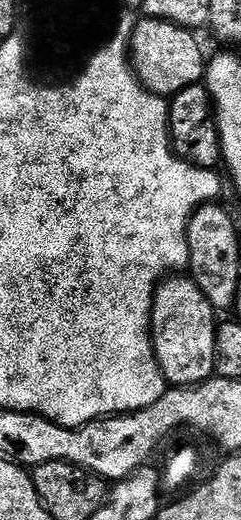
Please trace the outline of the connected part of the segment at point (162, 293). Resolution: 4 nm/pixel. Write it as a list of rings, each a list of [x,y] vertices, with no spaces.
[[[178,273],[166,277],[157,284],[154,293],[154,314],[152,316],[152,342],[154,356],[167,384],[176,387],[195,387],[215,374],[218,365],[216,343],[219,320],[214,306],[200,293],[193,278]]]

